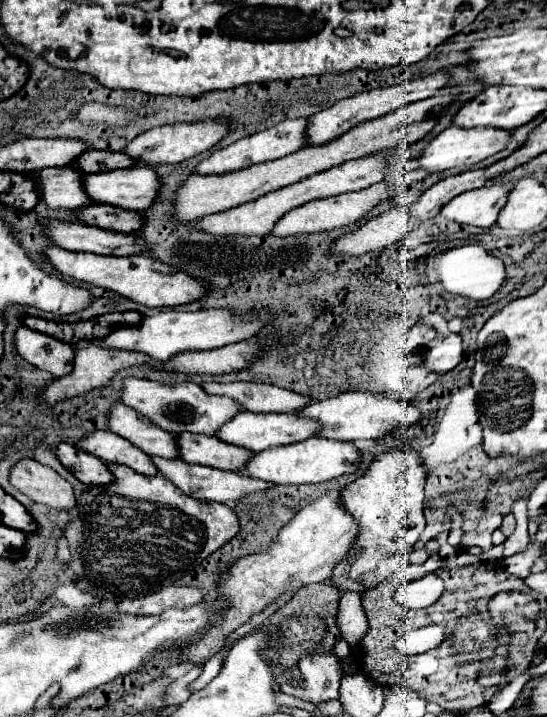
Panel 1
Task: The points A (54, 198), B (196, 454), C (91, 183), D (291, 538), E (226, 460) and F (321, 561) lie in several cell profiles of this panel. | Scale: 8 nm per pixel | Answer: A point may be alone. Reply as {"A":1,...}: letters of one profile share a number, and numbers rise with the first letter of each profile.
{"A":1,"B":2,"C":3,"D":4,"E":2,"F":4}

